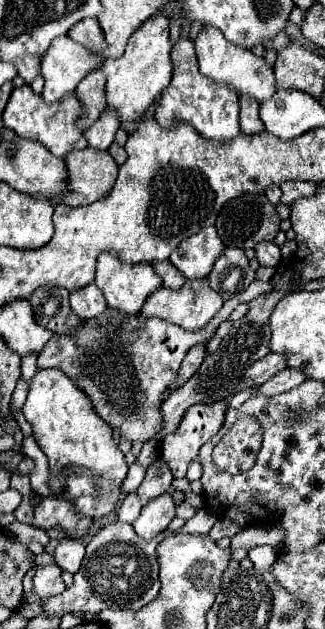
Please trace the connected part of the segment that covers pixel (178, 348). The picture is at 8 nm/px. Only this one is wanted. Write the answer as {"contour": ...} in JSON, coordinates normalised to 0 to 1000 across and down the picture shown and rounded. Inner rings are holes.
{"contour":[[[782,445],[769,455],[738,467],[726,467],[714,477],[689,480],[683,493],[665,499],[665,506],[652,506],[652,512],[622,525],[622,528],[578,528],[542,515],[517,515],[505,509],[443,509],[437,502],[394,502],[382,496],[357,496],[357,493],[326,493],[320,499],[308,499],[295,509],[265,509],[228,531],[197,531],[197,534],[166,534],[142,553],[129,556],[129,563],[117,566],[117,585],[185,585],[209,601],[222,601],[246,620],[258,620],[283,642],[289,652],[351,680],[369,684],[369,693],[400,700],[400,703],[455,703],[468,696],[480,696],[498,687],[498,655],[492,645],[505,639],[505,626],[517,623],[517,617],[535,610],[542,598],[548,598],[548,585],[572,566],[572,560],[597,550],[615,547],[628,541],[640,541],[665,521],[708,502],[708,496],[726,490],[726,483],[763,482],[800,467],[834,464],[840,461],[831,447],[812,448]]]}

